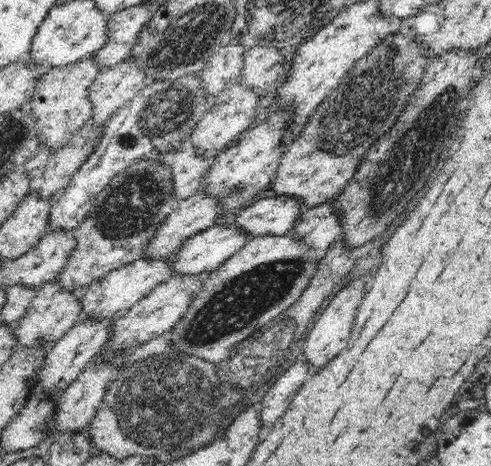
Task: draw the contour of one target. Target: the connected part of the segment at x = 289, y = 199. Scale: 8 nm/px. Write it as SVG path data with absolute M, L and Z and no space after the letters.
M265 194L253 205L241 208L230 217L250 236L283 235L296 226L305 209L298 197Z

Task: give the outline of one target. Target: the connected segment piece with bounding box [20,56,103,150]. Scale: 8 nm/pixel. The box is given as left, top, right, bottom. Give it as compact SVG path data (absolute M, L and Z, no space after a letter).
M92 56L77 60L75 63L52 67L44 72L43 77L36 84L34 96L20 108L22 112L30 113L36 118L40 144L47 144L53 150L59 149L94 116L88 88L102 69L98 59Z

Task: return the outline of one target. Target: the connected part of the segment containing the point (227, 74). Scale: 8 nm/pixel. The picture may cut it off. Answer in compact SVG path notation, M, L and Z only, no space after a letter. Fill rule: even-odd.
M239 41L219 48L214 55L204 64L204 69L199 72L202 87L213 98L220 92L229 80L240 78L244 68L244 54L246 46Z

